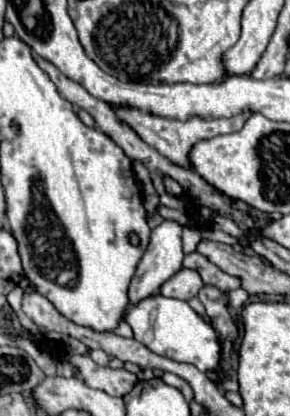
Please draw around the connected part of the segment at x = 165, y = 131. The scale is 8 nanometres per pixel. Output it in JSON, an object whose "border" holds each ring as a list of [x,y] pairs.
{"border":[[[114,107],[114,111],[118,113],[118,117],[128,123],[142,141],[146,141],[150,147],[154,147],[160,155],[164,155],[168,161],[172,161],[174,165],[178,167],[184,167],[184,169],[192,169],[190,165],[190,149],[202,141],[202,139],[210,139],[210,137],[216,137],[216,135],[222,135],[222,133],[234,133],[234,131],[240,131],[244,121],[250,117],[250,113],[242,113],[242,115],[236,115],[236,117],[230,117],[230,119],[214,119],[214,121],[202,121],[198,117],[194,119],[188,119],[188,121],[176,121],[176,119],[166,119],[166,117],[156,117],[156,115],[150,115],[150,113],[142,113],[138,109],[130,109],[130,107]]]}

